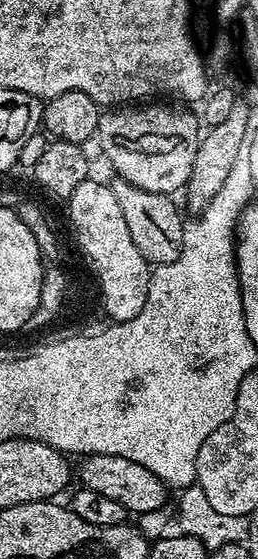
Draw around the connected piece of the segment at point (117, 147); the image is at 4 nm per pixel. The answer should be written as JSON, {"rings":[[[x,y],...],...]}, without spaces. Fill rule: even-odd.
{"rings":[[[155,103],[145,111],[131,109],[129,113],[123,109],[108,110],[100,114],[97,132],[97,144],[111,162],[116,176],[135,188],[161,195],[173,195],[184,188],[192,175],[201,138],[201,123],[196,114],[175,111],[167,106]],[[177,142],[179,153],[172,153]]]}

